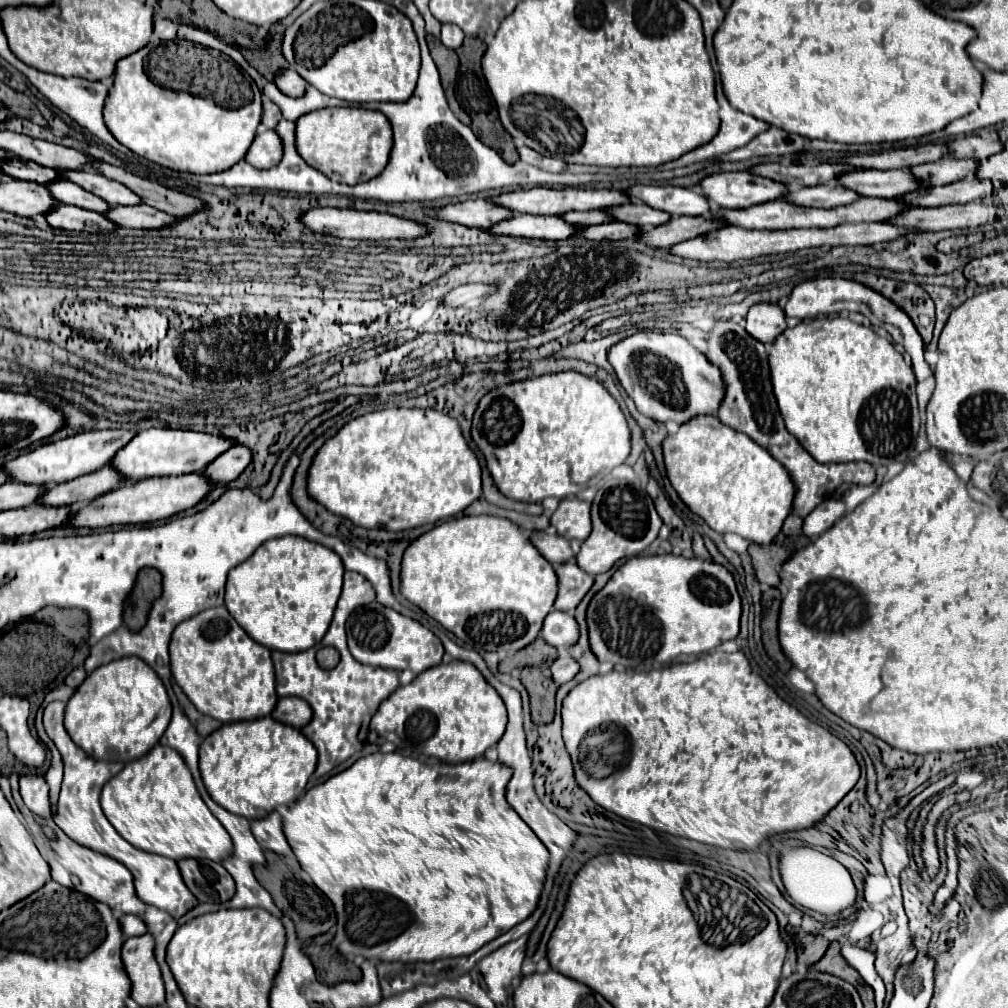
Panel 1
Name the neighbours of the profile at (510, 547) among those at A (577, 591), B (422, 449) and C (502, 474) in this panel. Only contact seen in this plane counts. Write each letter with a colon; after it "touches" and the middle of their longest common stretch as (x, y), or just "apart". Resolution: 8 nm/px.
A: touches (558, 588)
B: touches (448, 519)
C: apart

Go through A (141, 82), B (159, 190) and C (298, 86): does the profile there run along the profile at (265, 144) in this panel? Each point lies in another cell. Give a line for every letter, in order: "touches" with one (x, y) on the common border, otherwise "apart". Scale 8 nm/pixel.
A: touches (254, 138)
B: apart
C: apart

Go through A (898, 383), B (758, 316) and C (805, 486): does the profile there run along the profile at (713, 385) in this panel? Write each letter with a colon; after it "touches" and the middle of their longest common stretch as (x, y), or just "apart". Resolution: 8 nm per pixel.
A: apart
B: apart
C: touches (724, 379)

